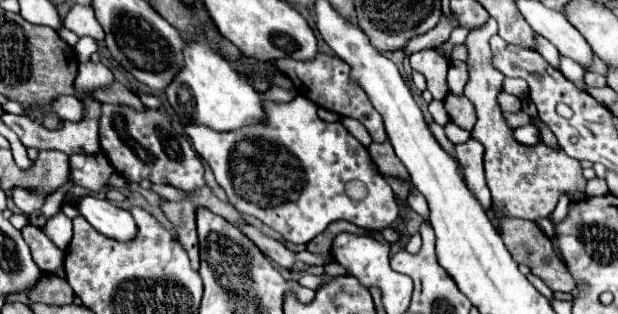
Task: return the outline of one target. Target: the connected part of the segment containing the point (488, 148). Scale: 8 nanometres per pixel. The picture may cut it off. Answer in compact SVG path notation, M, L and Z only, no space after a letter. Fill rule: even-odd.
M489 18L485 26L469 32L465 40L467 70L469 70L465 96L475 104L479 116L471 136L485 146L485 178L491 190L493 210L501 218L533 216L533 220L539 220L555 210L561 196L571 196L573 192L585 192L587 178L583 176L581 162L567 156L563 148L551 148L545 142L539 142L535 146L525 146L513 138L513 128L509 128L497 106L497 94L501 90L505 76L497 72L497 68L493 68L493 56L489 48L489 40L493 34L497 34L497 22Z

